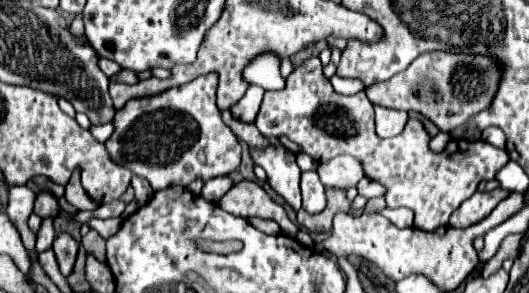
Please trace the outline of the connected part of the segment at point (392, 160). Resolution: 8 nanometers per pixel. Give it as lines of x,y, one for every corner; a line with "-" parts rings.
318,58
302,62
286,78
286,86
282,90
264,94
256,128
270,128
270,138
286,136
300,144
316,162
328,162
340,154
350,154
362,160
366,176
388,188
388,208
410,208
414,212
414,228
424,232
446,226
452,212
476,192
478,184
484,178
494,178
510,160
506,150
484,140
450,140
442,154
434,154
428,146
428,132
414,118
406,124
400,136
388,140
380,138
374,132
374,106
366,98
366,92
358,92
354,96
336,94
330,80
324,78

